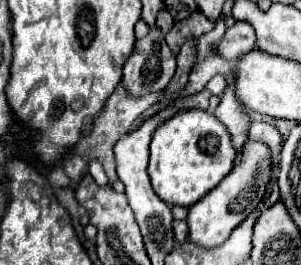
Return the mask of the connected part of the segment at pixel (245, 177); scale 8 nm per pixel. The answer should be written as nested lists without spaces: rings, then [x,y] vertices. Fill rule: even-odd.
[[[247,142],[243,154],[237,158],[235,168],[227,174],[227,178],[219,182],[219,186],[213,188],[207,196],[203,196],[203,200],[189,208],[189,240],[193,244],[199,244],[201,248],[219,248],[219,244],[223,244],[229,238],[233,228],[239,226],[249,216],[249,212],[253,212],[261,202],[269,180],[269,172],[271,168],[267,148],[263,148],[263,144]]]

